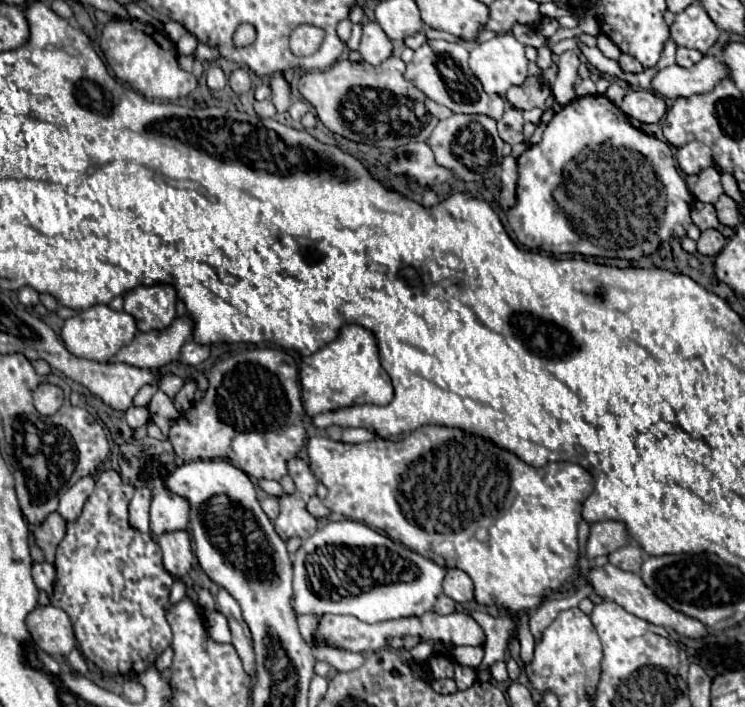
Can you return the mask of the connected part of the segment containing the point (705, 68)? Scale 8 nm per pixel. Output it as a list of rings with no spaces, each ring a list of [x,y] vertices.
[[[704,55],[700,63],[692,65],[690,69],[680,69],[678,65],[660,69],[652,79],[652,89],[668,99],[678,97],[690,97],[696,93],[706,93],[716,85],[716,81],[722,81],[728,77],[728,69],[720,61],[716,61],[710,55]]]

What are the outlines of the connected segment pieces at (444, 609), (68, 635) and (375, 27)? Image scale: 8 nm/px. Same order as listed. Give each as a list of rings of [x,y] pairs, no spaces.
[[[440,595],[434,605],[436,613],[454,613],[454,609],[456,609],[456,603],[448,595]]]
[[[38,605],[26,617],[26,627],[34,643],[52,657],[66,657],[76,647],[72,623],[58,607]]]
[[[366,21],[360,41],[360,55],[370,65],[380,65],[392,55],[392,41],[386,37],[386,33],[380,29],[378,23]]]

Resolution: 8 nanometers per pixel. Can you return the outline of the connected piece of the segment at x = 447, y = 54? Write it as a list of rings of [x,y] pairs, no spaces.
[[[442,39],[426,41],[414,51],[414,59],[406,65],[408,81],[412,81],[428,99],[448,107],[452,113],[482,113],[492,119],[500,119],[504,113],[504,101],[500,95],[488,95],[480,81],[472,77],[468,69],[468,49],[460,43],[448,43]]]

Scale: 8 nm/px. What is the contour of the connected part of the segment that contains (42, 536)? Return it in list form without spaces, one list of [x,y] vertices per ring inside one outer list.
[[[50,513],[40,525],[34,527],[34,539],[36,545],[44,551],[44,557],[48,563],[54,563],[56,545],[64,537],[64,519],[58,513]]]

